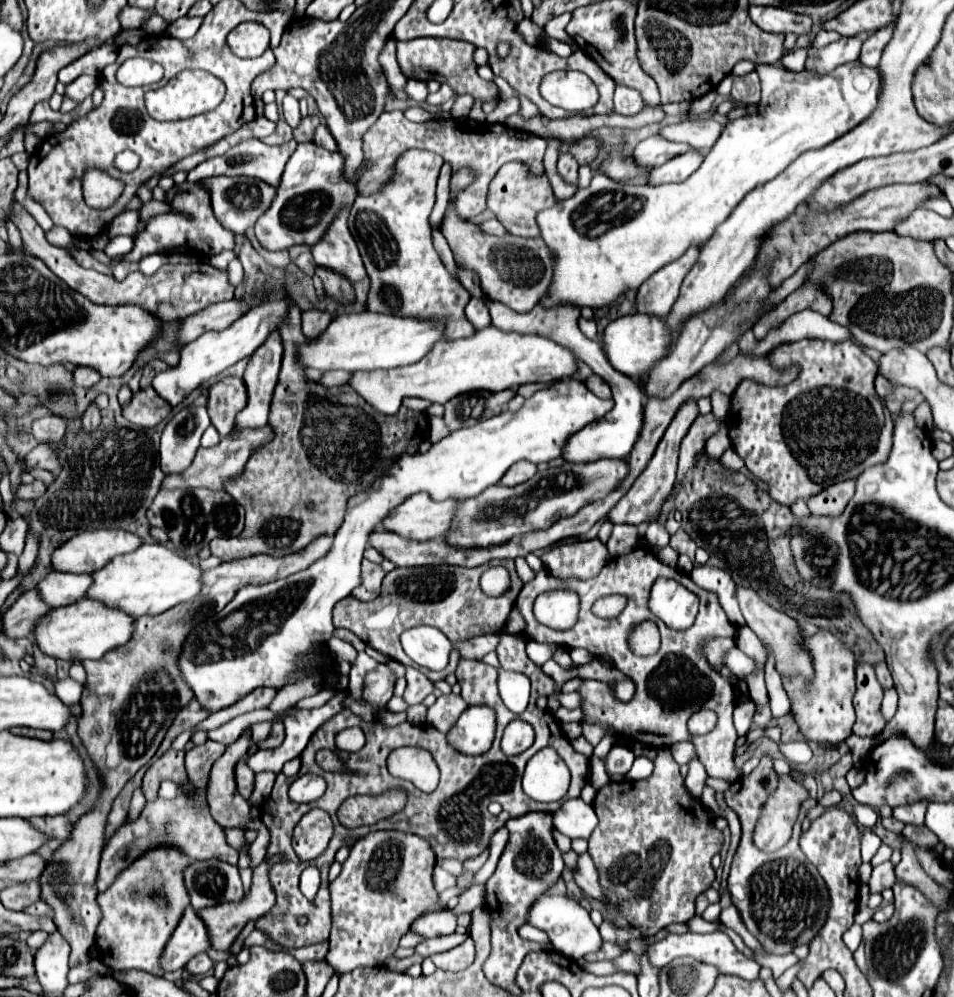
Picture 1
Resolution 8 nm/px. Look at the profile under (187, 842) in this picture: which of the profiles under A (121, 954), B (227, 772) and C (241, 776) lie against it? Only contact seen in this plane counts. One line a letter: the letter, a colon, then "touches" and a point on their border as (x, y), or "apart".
A: touches (145, 852)
B: touches (209, 811)
C: apart

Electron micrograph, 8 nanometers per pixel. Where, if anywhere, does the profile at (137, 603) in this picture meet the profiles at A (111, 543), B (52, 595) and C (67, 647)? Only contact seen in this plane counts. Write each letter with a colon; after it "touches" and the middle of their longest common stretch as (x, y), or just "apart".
A: touches (117, 556)
B: touches (90, 585)
C: touches (112, 606)

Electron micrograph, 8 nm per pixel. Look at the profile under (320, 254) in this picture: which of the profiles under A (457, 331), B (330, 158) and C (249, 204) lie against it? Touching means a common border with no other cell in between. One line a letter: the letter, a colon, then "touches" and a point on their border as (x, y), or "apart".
A: touches (356, 245)
B: touches (329, 226)
C: apart

